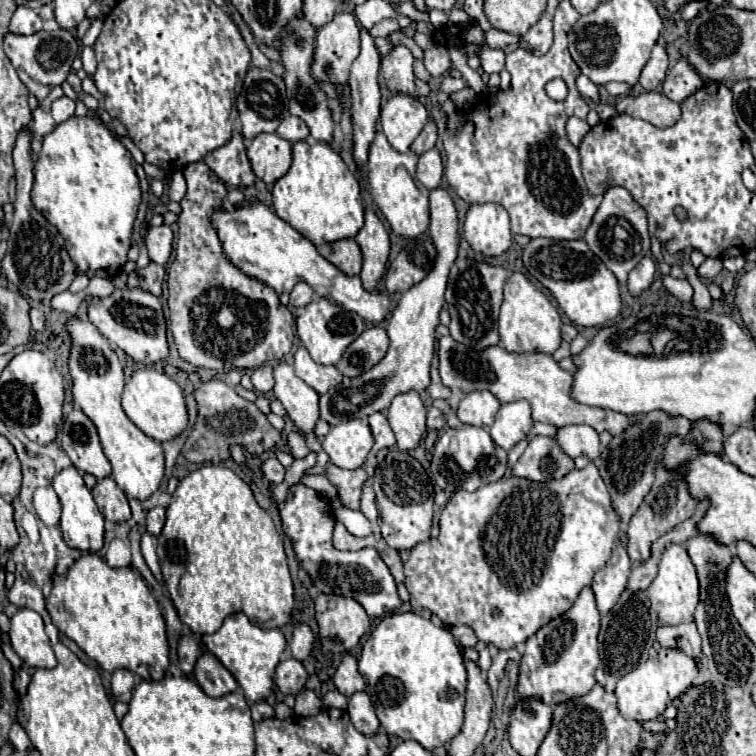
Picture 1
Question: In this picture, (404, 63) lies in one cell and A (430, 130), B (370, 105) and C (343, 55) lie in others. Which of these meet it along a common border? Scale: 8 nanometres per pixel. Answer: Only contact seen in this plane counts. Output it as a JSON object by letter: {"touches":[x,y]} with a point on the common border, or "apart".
{"A":"apart","B":{"touches":[379,67]},"C":"apart"}

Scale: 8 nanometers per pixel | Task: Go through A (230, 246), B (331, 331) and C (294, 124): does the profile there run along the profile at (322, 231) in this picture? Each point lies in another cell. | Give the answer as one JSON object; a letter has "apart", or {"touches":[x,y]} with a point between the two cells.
{"A":{"touches":[292,226]},"B":"apart","C":{"touches":[300,139]}}

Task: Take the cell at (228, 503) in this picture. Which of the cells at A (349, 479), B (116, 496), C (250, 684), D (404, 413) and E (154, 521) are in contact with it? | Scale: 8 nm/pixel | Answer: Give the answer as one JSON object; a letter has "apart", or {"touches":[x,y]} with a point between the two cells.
{"A":"apart","B":"apart","C":{"touches":[247,618]},"D":"apart","E":{"touches":[164,522]}}

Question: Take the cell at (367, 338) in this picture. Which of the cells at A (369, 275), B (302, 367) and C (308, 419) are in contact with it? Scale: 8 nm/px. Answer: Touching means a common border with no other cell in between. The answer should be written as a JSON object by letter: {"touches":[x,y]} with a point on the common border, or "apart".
{"A":"apart","B":{"touches":[339,371]},"C":"apart"}

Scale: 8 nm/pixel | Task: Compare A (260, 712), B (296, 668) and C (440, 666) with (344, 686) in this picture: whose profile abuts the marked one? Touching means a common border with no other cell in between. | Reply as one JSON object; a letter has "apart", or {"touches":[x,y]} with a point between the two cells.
{"A":"apart","B":"apart","C":{"touches":[361,675]}}

